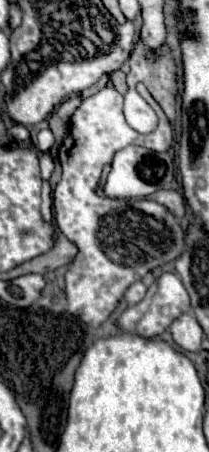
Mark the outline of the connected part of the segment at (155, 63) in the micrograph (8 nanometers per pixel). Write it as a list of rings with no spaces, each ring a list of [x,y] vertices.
[[[142,42],[136,44],[132,56],[130,56],[130,72],[128,72],[128,86],[134,88],[138,82],[146,84],[154,100],[162,106],[168,120],[174,120],[176,108],[174,108],[174,94],[176,94],[176,82],[174,82],[174,62],[170,58],[168,48],[164,46],[158,56],[154,56],[152,50],[148,50]]]

